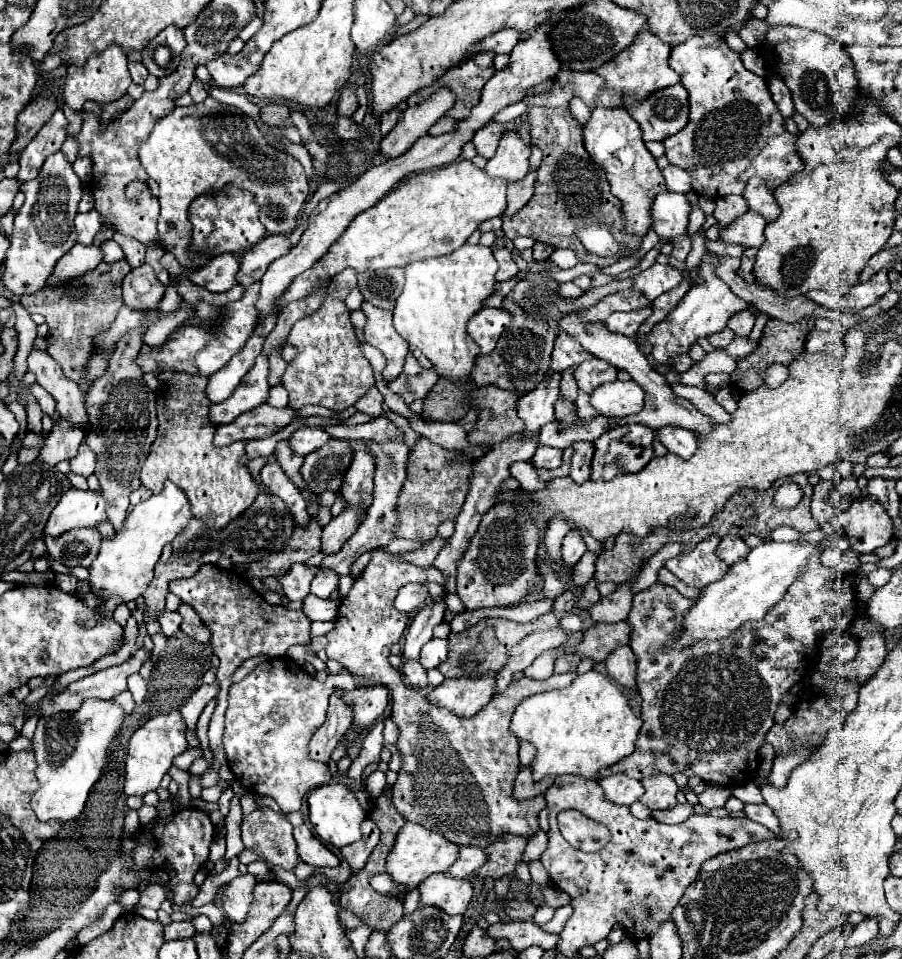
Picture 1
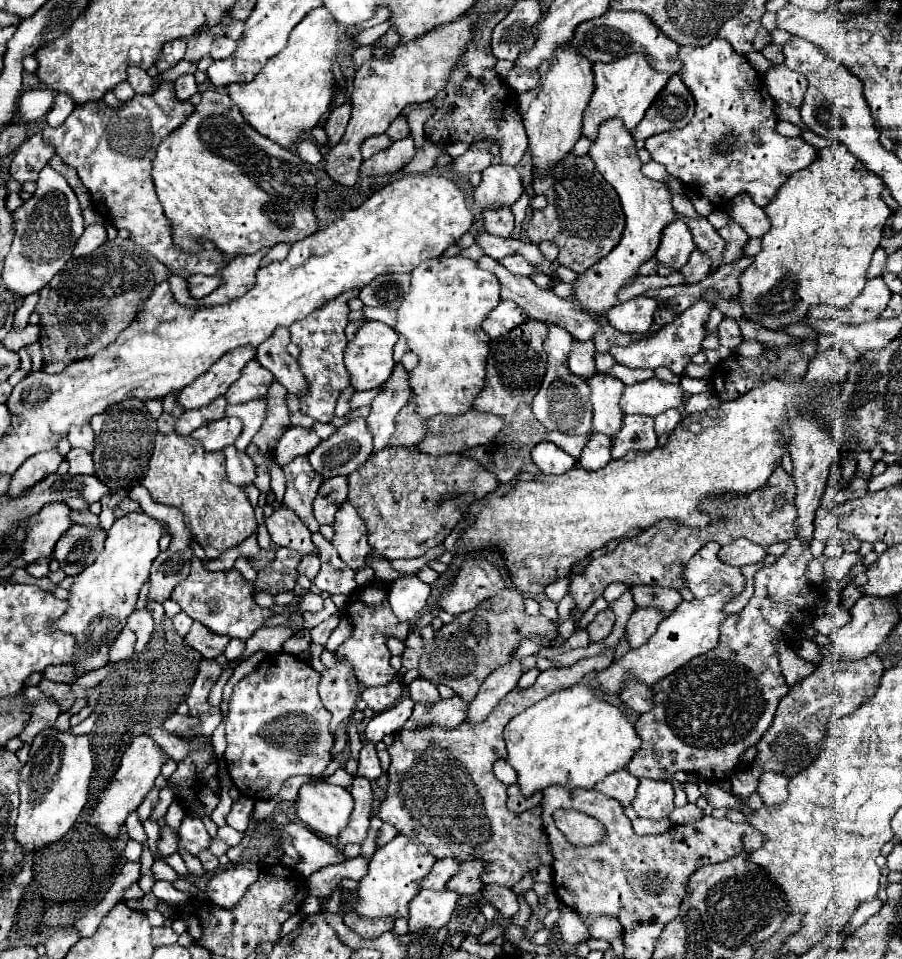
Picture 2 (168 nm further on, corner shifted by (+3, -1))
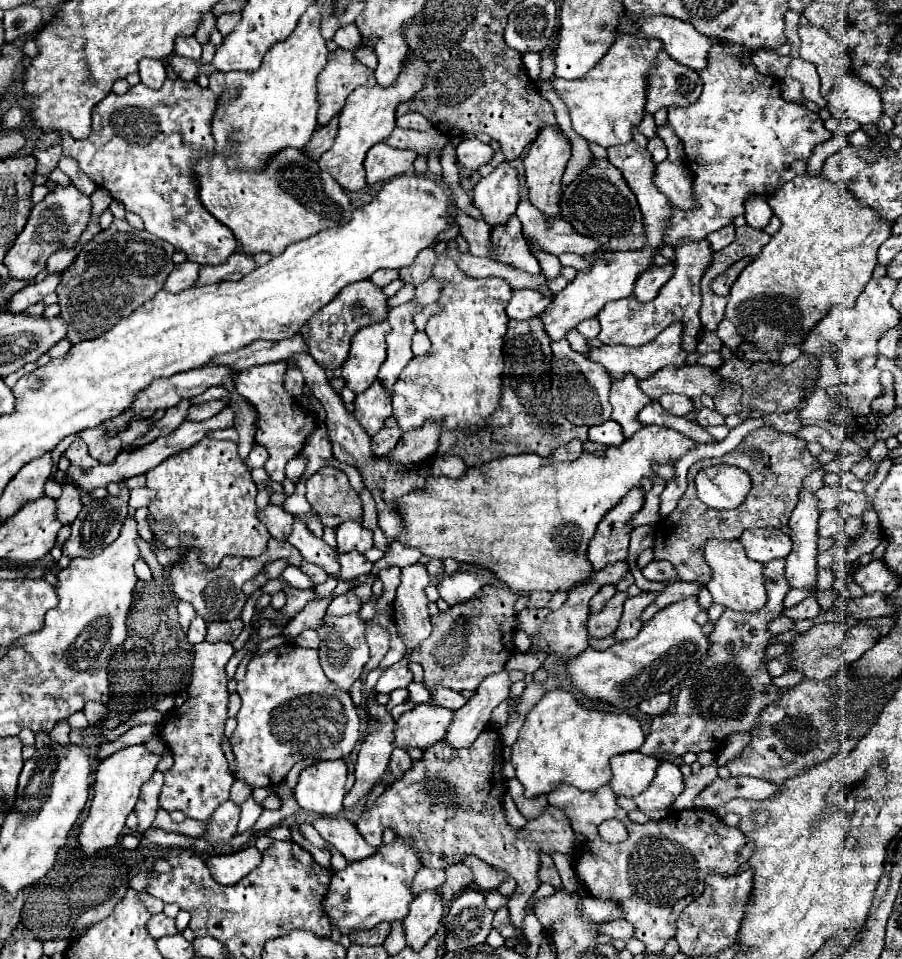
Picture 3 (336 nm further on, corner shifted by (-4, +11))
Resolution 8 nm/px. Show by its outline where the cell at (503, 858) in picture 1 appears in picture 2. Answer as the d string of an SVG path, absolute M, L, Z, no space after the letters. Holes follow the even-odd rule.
M465 861L461 865L461 873L457 873L457 877L453 877L449 881L449 889L457 891L459 895L471 895L471 893L479 893L481 891L481 875L487 869L485 861Z

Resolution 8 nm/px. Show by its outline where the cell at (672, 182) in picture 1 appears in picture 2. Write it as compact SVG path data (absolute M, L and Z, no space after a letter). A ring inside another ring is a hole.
M655 161L645 163L641 169L643 169L643 173L645 173L649 179L657 179L657 181L665 181L665 183L671 179L671 175L667 173L667 169L665 169L663 165L655 163Z

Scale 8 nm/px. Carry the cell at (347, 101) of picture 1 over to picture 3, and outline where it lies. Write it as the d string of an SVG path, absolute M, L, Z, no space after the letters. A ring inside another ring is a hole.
M334 117L328 125L324 127L318 127L312 135L312 139L304 145L304 153L310 157L310 159L320 159L322 153L326 153L332 143L334 143L334 137L336 137L336 129L338 129L338 117Z

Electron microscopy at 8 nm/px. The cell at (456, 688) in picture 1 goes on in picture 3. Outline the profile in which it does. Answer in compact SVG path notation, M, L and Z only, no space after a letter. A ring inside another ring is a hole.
M424 703L424 705L418 705L414 707L412 711L404 713L396 725L394 725L394 747L400 747L404 751L416 747L416 749L428 749L430 745L434 745L436 741L444 739L444 733L448 729L448 725L452 723L452 711L450 709L444 709L444 707L438 707L438 705L430 705L430 703Z

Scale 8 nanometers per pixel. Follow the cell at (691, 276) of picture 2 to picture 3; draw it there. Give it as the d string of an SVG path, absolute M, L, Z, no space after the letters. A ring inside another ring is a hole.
M726 225L724 229L718 229L718 231L710 233L706 239L710 241L712 251L720 251L720 249L724 249L726 245L730 245L734 241L734 233L736 233L736 227L734 225Z

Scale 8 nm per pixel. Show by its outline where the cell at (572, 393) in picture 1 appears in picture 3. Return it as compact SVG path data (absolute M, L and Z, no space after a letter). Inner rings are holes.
M592 317L592 319L588 319L588 321L582 321L576 329L578 329L578 331L580 331L580 335L582 335L582 337L586 337L586 339L598 337L598 333L600 333L598 317Z

